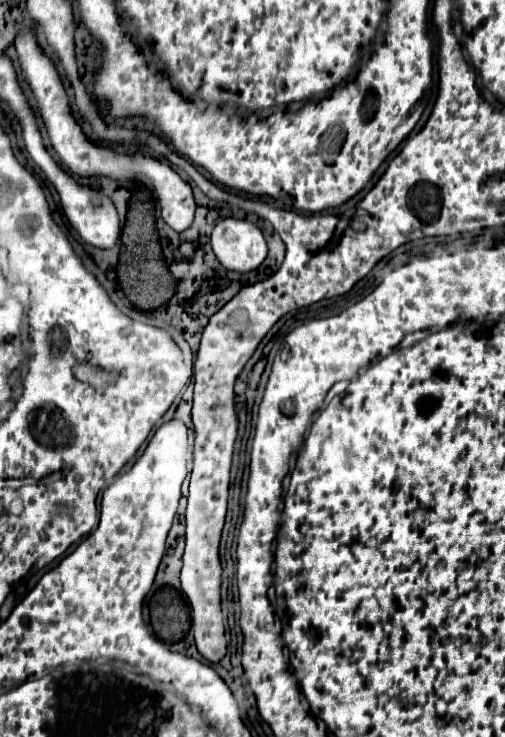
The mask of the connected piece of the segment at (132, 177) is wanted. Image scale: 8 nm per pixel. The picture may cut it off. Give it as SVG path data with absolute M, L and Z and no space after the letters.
M21 31L21 35L17 35L17 39L15 39L15 49L17 49L17 55L19 55L23 79L27 81L27 85L33 91L33 97L37 101L39 115L41 115L45 127L47 127L51 145L53 145L55 153L59 155L59 159L63 161L63 165L67 165L79 177L103 175L103 177L111 177L111 179L117 179L117 181L145 181L149 187L153 187L155 199L161 205L163 221L179 233L189 229L191 223L193 223L193 215L195 215L195 199L193 199L191 187L169 165L165 165L165 163L161 163L161 161L157 161L149 155L143 155L143 153L135 153L135 155L113 153L113 151L107 151L103 147L93 145L83 135L81 127L75 123L75 119L71 115L71 109L69 109L65 87L61 85L61 79L59 79L59 73L55 71L53 63L45 57L41 47L37 45L33 31Z

